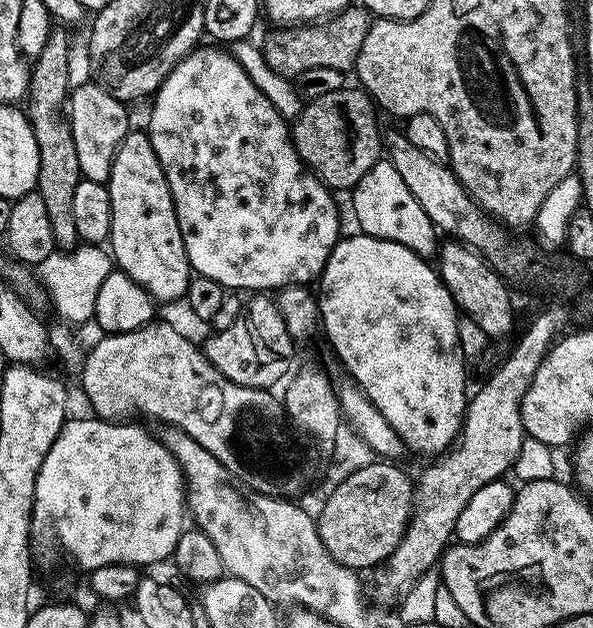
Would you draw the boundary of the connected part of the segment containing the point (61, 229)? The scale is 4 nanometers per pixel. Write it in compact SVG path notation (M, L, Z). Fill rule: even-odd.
M55 26L49 31L47 45L33 60L30 69L29 93L25 102L26 118L29 119L39 147L39 176L36 193L41 195L43 204L46 205L52 236L60 251L70 251L80 241L75 225L74 198L75 189L82 180L79 160L76 159L74 137L71 136L70 124L65 117L65 105L71 90L69 38L66 33L68 31L61 26Z

